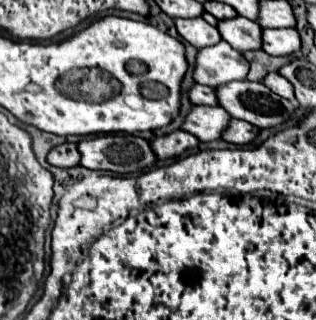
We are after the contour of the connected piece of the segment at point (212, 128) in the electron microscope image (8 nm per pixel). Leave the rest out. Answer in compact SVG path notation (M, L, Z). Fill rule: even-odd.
M192 106L180 130L190 132L200 142L212 142L222 136L228 122L230 116L220 106Z

